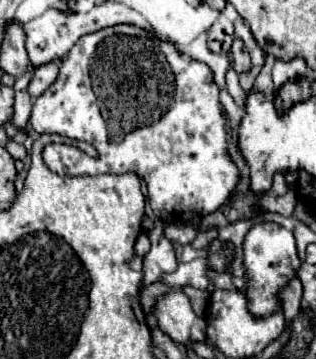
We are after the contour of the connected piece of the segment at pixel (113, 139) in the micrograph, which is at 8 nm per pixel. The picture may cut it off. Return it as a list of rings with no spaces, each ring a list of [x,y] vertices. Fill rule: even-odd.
[[[117,24],[113,28],[103,28],[99,32],[93,34],[85,34],[79,38],[79,42],[71,48],[71,52],[67,54],[67,58],[61,62],[61,70],[59,70],[59,78],[55,80],[55,84],[35,100],[33,112],[31,112],[31,126],[37,134],[59,134],[71,140],[85,140],[91,146],[95,146],[95,150],[99,152],[99,160],[101,166],[107,168],[109,174],[125,174],[125,172],[135,172],[137,176],[141,176],[147,184],[147,194],[149,194],[149,206],[153,210],[153,214],[161,220],[161,222],[173,222],[173,224],[197,224],[203,216],[215,212],[231,194],[231,190],[237,186],[239,182],[239,168],[235,166],[235,162],[231,160],[229,152],[227,152],[227,114],[221,108],[219,102],[219,88],[213,80],[213,70],[207,64],[195,62],[195,60],[183,60],[179,52],[171,52],[171,62],[169,58],[161,52],[159,48],[159,40],[155,36],[151,36],[149,32],[131,26],[131,24]]]

